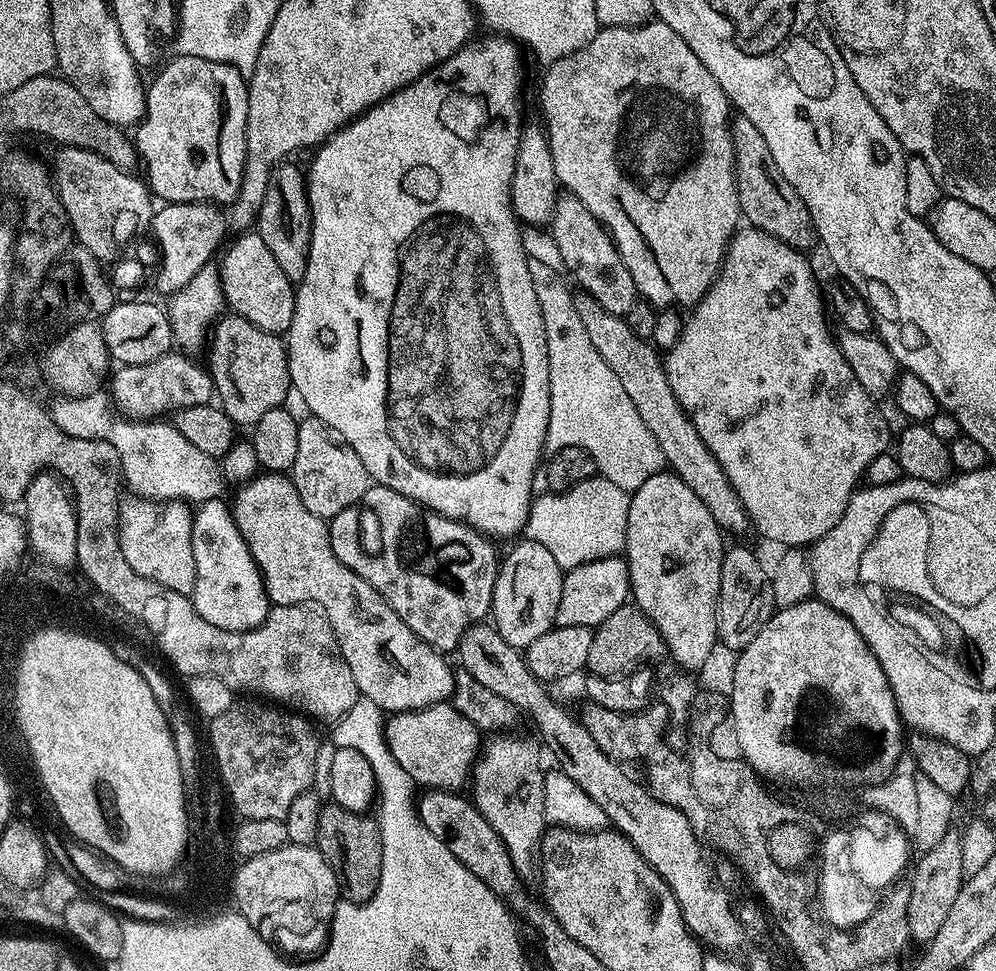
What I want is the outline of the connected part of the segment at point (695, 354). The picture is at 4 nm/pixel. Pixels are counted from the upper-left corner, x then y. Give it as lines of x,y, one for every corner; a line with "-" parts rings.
751,226
741,227
728,243
720,273
716,275
710,290
700,299
700,303
695,305
691,313
693,316
685,319
679,342
673,348
667,349
662,356
666,378
670,382
670,390
674,390
674,398
678,398
690,422
694,422
698,436
702,438
702,442
706,442
710,454
718,458
718,466
722,466
726,478
730,478
748,512
751,527
757,528
766,539
773,540
774,543
780,544
779,546
811,546
827,532
834,530
846,510
848,499
857,491
861,483
859,480
867,473
870,462
874,462
878,454
889,451
890,448
888,424
876,409
877,401
869,396
866,390
862,390
858,378
854,378
854,370
850,370
850,362
846,362
837,337
834,332
832,336
831,330
828,329
826,300
822,295
822,288
816,285
816,276
804,256
807,255
801,249
786,246
786,242
762,230

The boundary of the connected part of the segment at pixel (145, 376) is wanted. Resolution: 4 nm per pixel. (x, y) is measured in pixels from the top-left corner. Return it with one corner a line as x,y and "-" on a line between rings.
169,354
154,358
154,362
117,367
110,376
113,405
130,420
150,420
163,417
163,412
173,414
180,408
211,405
214,400
211,375
207,367
199,368
192,360
195,359
188,354

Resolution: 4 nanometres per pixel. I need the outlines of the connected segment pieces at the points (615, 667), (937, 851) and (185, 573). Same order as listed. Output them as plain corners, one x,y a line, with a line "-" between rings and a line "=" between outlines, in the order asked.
629,602
614,610
614,614
610,614
610,618
593,631
587,671
593,676
614,680
617,676
629,676
639,668
656,666
660,659
667,656
668,647
664,644
663,634
641,608
=
948,829
936,844
925,851
927,853
918,864
913,865
914,872
908,882
911,885
911,892
910,903
907,906
907,924
915,943
927,944
933,940
934,935
938,934
939,927
943,925
952,903
958,898
958,890
966,878
962,862
963,840
961,829
=
129,495
129,500
123,501
118,512
118,539
122,556
134,569
134,574
142,578
150,578
150,582
158,582
178,594
191,597
196,581
196,566
194,560
194,546
192,538
194,535
194,519
189,505
184,502
157,502
145,500
143,496

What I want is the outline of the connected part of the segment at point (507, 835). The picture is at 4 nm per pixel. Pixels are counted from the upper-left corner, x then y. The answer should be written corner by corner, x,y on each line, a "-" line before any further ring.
492,734
483,741
480,755
477,756
475,764
472,765
472,775
470,777
470,799
475,804
482,817
486,818
490,826
494,828
494,833
498,834
502,842
509,851
510,861
514,870
522,881
530,882
537,879
542,863
542,845
546,835
546,827
550,817
546,814
546,790
544,789
544,778
546,767
540,761
542,748
535,739
528,736
508,736
512,734

